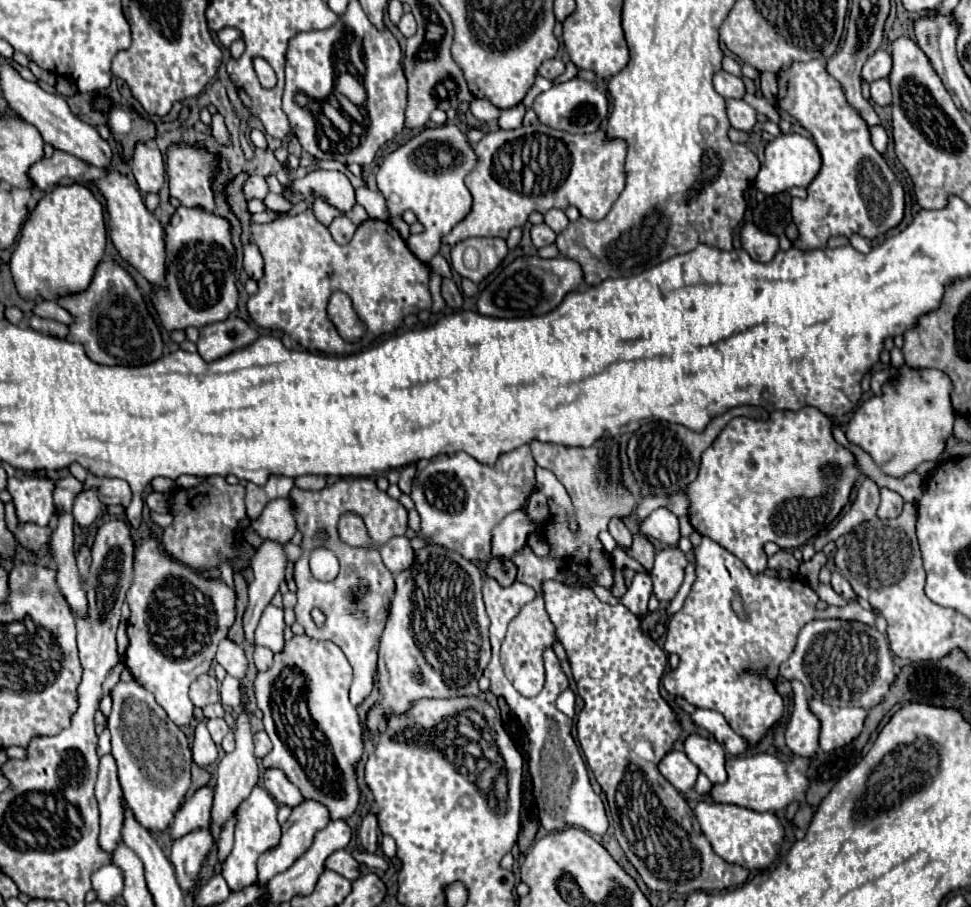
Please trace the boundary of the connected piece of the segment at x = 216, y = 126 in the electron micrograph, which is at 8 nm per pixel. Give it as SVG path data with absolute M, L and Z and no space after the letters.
M221 112L213 114L211 130L213 130L213 136L215 136L215 138L217 138L221 144L227 144L227 142L229 142L229 134L227 134L227 128L225 128L225 122L223 122Z

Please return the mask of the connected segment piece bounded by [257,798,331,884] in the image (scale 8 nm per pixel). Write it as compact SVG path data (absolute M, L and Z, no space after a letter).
M303 800L299 806L293 808L289 820L283 824L283 836L281 836L281 842L275 846L275 848L269 848L267 852L261 854L259 858L259 878L257 882L259 884L265 884L269 878L273 878L275 874L287 870L311 844L313 844L313 838L319 830L323 830L327 824L331 822L331 816L329 816L329 810L327 806L323 806L321 802L317 800Z

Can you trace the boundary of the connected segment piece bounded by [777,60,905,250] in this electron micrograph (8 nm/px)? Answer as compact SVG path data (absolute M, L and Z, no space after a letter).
M825 60L791 64L789 72L779 72L777 80L777 106L811 132L823 160L819 174L807 186L807 198L793 198L791 202L791 216L799 230L793 246L799 250L823 250L833 236L859 234L875 240L895 228L905 210L903 186L871 146L867 124L849 108L837 80L825 72Z

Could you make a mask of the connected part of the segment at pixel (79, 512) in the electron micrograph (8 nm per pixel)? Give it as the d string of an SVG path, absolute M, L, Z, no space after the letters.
M87 488L75 500L73 518L79 526L89 526L97 520L97 516L101 514L101 508L103 506L101 506L101 500L97 496L97 488Z

